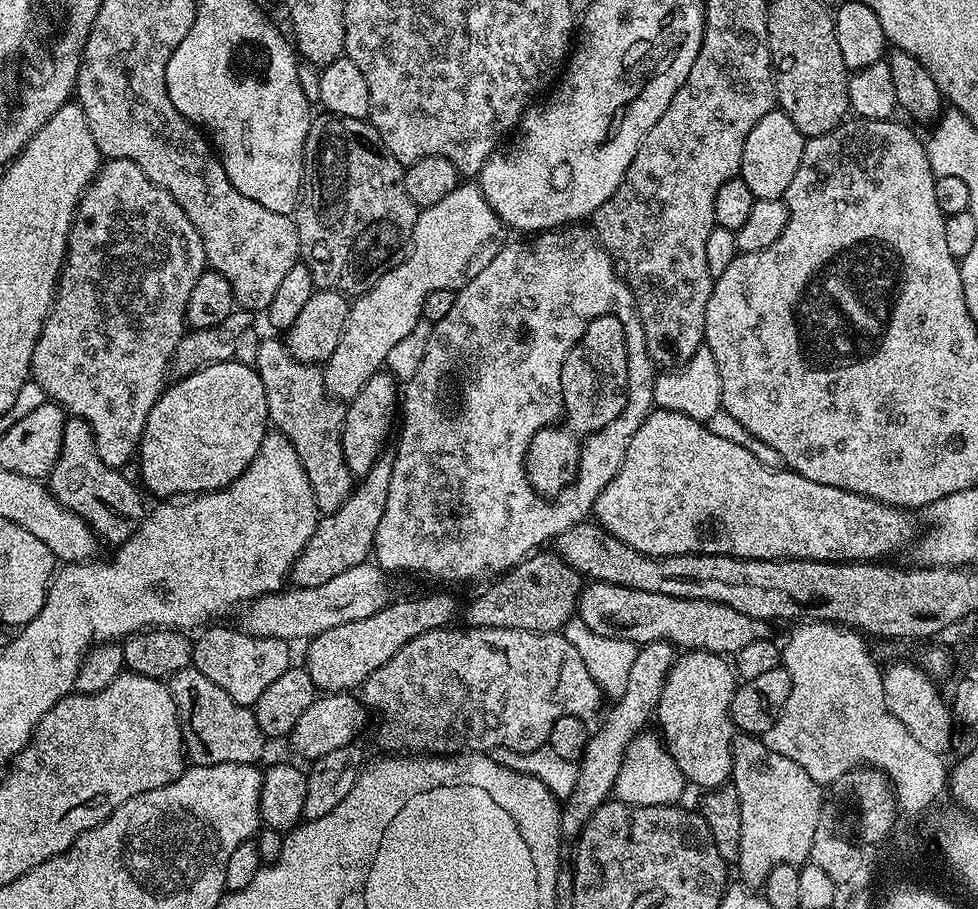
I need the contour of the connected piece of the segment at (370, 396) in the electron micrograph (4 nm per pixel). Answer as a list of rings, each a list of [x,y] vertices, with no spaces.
[[[388,370],[375,372],[358,390],[358,394],[346,404],[346,418],[342,426],[342,454],[346,460],[346,466],[352,472],[353,477],[362,478],[378,462],[381,452],[385,451],[388,440],[388,431],[392,428],[392,415],[398,412],[398,388],[396,392],[396,380],[388,373]]]

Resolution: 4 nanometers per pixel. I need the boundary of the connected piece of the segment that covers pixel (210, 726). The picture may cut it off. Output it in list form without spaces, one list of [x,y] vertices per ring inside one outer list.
[[[195,666],[178,670],[167,677],[166,683],[174,698],[176,717],[180,719],[180,736],[184,739],[184,750],[193,765],[256,764],[259,761],[259,756],[264,752],[266,737],[258,726],[255,711],[249,705],[234,702],[234,698],[230,698],[230,694],[222,690],[222,686],[214,686],[214,682],[210,682],[210,678],[206,678],[206,674],[202,674]]]

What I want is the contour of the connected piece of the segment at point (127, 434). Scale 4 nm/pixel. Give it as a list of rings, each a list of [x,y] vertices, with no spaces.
[[[105,159],[100,165],[100,171],[92,179],[91,186],[84,191],[79,206],[76,207],[76,220],[68,235],[66,263],[60,272],[60,281],[56,284],[56,297],[52,299],[52,309],[48,312],[46,322],[42,326],[42,334],[34,346],[30,376],[34,383],[42,386],[49,401],[59,404],[68,416],[81,416],[92,427],[92,432],[96,435],[98,458],[102,458],[106,466],[120,470],[125,467],[123,464],[128,464],[131,460],[133,463],[137,459],[146,418],[150,418],[154,402],[166,387],[166,381],[169,379],[167,376],[170,376],[172,366],[172,355],[186,331],[188,299],[194,290],[194,282],[198,282],[204,271],[206,261],[202,238],[198,230],[194,230],[194,222],[186,218],[186,210],[182,210],[182,206],[174,202],[169,192],[150,182],[150,178],[146,178],[144,171],[134,162]]]

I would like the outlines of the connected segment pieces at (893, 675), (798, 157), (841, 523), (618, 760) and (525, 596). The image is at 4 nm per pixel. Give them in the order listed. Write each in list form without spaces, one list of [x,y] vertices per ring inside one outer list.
[[[892,664],[883,669],[884,677],[882,686],[886,694],[886,706],[906,730],[914,738],[914,742],[931,752],[947,753],[947,748],[952,744],[952,724],[954,725],[954,713],[940,697],[936,684],[920,668],[912,664]]]
[[[779,110],[767,112],[763,118],[758,118],[758,126],[754,126],[750,134],[746,134],[746,142],[742,146],[739,179],[744,180],[746,186],[750,186],[758,200],[781,199],[798,170],[798,162],[802,162],[805,139],[786,113]]]
[[[665,408],[654,410],[644,419],[642,426],[630,438],[630,446],[626,450],[624,465],[618,474],[608,483],[606,490],[598,494],[594,505],[594,516],[601,528],[605,528],[614,538],[626,542],[626,546],[634,546],[647,556],[677,556],[678,554],[706,554],[707,556],[737,556],[743,560],[827,560],[829,562],[880,562],[891,552],[900,552],[917,539],[916,520],[906,508],[893,508],[874,498],[866,498],[862,494],[854,494],[850,490],[842,490],[838,486],[822,486],[818,482],[810,482],[810,478],[802,478],[802,474],[791,470],[777,470],[762,466],[746,446],[738,446],[738,442],[729,442],[727,438],[718,438],[718,434],[710,434],[707,423],[686,418],[686,414],[671,412]]]
[[[667,640],[645,644],[639,647],[636,660],[631,667],[626,690],[607,712],[600,726],[589,735],[586,750],[578,764],[575,788],[565,797],[561,805],[559,818],[560,837],[563,841],[572,842],[579,839],[581,830],[593,816],[594,810],[605,803],[615,791],[625,750],[635,736],[639,735],[656,711],[657,702],[661,698],[665,686],[665,678],[676,661],[675,645]]]
[[[537,551],[493,580],[481,596],[474,597],[465,608],[463,605],[462,620],[464,616],[467,627],[559,633],[577,611],[582,577],[555,551]]]

